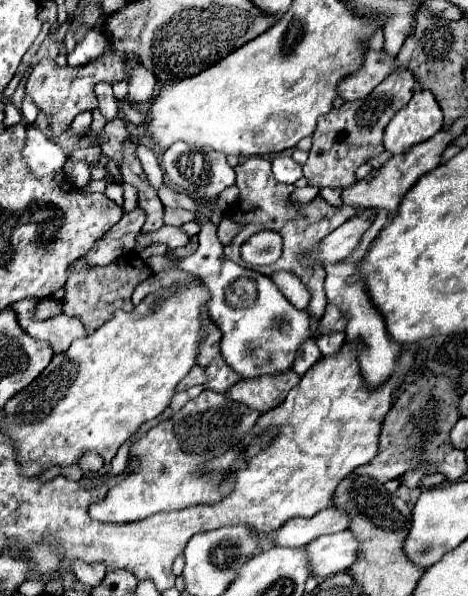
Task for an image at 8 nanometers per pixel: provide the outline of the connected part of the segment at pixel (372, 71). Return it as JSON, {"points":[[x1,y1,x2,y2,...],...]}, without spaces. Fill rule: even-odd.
{"points":[[368,51,364,53,364,65,360,67,360,71,354,73,354,77,340,81,336,89,338,97,342,97,344,101,364,99,392,71,394,71,394,57,390,57,384,51]]}

